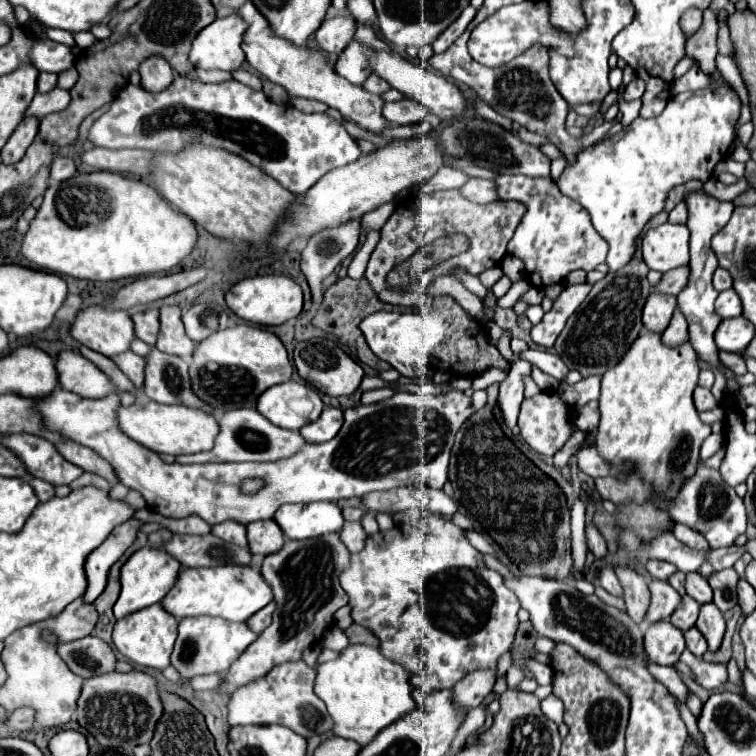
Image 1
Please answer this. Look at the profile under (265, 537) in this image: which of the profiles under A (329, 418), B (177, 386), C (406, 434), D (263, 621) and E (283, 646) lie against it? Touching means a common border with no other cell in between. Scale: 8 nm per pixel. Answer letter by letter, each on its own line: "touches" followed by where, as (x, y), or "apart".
A: apart
B: apart
C: touches (259, 520)
D: apart
E: touches (275, 551)

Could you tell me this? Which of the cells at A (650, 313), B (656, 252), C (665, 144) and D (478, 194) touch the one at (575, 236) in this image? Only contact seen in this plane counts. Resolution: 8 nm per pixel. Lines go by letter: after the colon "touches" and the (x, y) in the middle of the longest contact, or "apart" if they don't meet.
A: apart
B: apart
C: touches (588, 217)
D: touches (497, 189)

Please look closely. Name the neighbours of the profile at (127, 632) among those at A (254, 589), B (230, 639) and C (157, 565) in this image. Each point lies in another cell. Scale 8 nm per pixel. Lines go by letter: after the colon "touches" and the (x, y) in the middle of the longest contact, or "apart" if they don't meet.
A: touches (168, 612)
B: touches (174, 642)
C: touches (137, 610)

